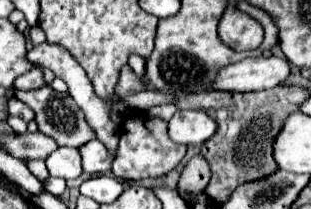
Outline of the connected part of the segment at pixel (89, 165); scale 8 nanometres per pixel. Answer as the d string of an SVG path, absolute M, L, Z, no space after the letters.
M89 141L79 151L83 157L83 171L85 173L99 175L99 173L111 171L113 157L111 157L111 151L101 141Z

